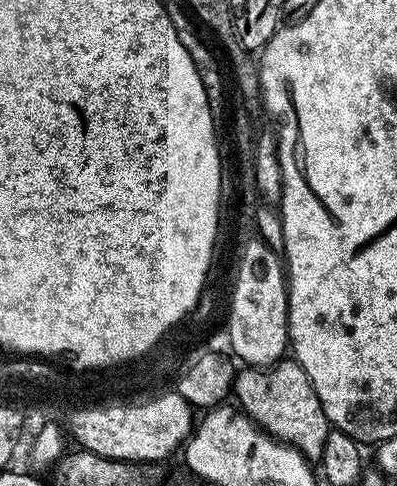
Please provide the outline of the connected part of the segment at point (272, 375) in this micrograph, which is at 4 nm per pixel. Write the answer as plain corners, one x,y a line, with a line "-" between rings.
294,360
273,362
267,369
240,369
234,374
234,398
244,413
272,438
294,447
309,460
319,460
330,423
326,412
322,412
322,400
318,400
314,384
310,384
310,376

